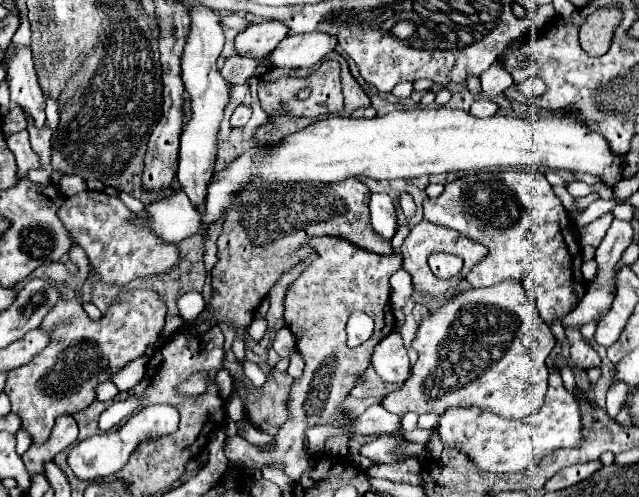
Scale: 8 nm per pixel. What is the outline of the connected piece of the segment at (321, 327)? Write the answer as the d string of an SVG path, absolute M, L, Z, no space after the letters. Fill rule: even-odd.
M322 236L312 238L310 246L316 252L312 264L288 286L284 298L284 320L290 332L296 336L296 350L304 360L304 374L296 380L290 388L288 400L288 420L280 426L276 434L276 448L272 452L260 452L252 444L248 444L242 436L230 436L224 442L224 454L228 460L244 466L244 468L262 468L266 464L280 462L284 472L292 480L300 480L302 472L310 468L310 458L304 454L304 438L310 426L334 426L342 428L344 432L338 436L330 436L326 440L326 452L330 456L344 458L348 440L354 432L346 430L352 420L342 410L342 402L350 394L350 390L362 382L366 368L370 366L370 352L374 346L384 338L382 328L386 334L394 330L394 314L390 304L390 276L402 268L402 256L380 256L370 254L368 250L358 248L356 244L342 240L338 236ZM352 312L366 312L374 318L374 334L370 340L356 348L346 346L346 322Z

